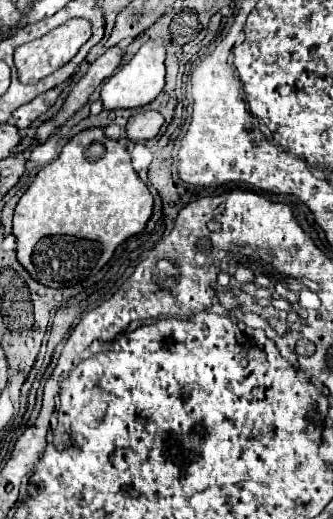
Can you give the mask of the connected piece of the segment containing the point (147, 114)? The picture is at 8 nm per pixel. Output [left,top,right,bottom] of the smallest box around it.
[127,110,163,142]

